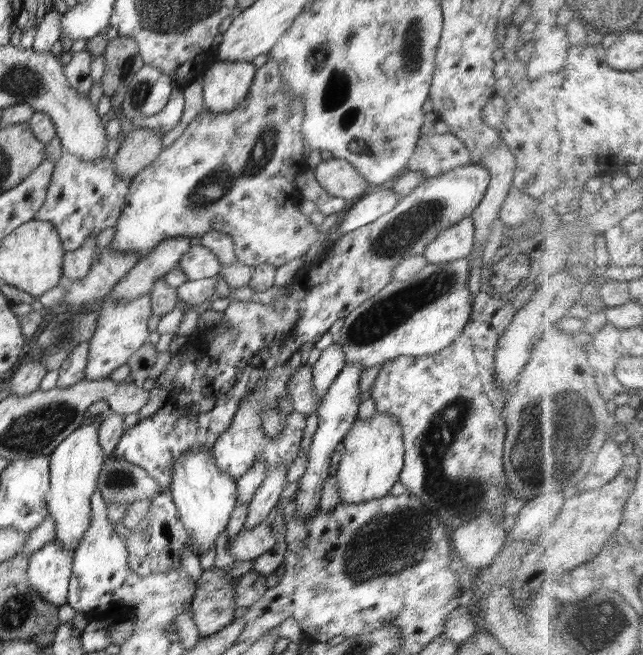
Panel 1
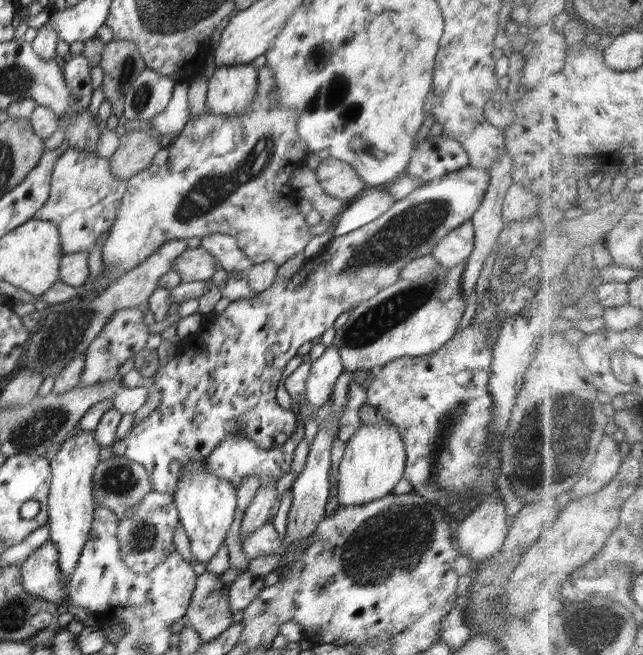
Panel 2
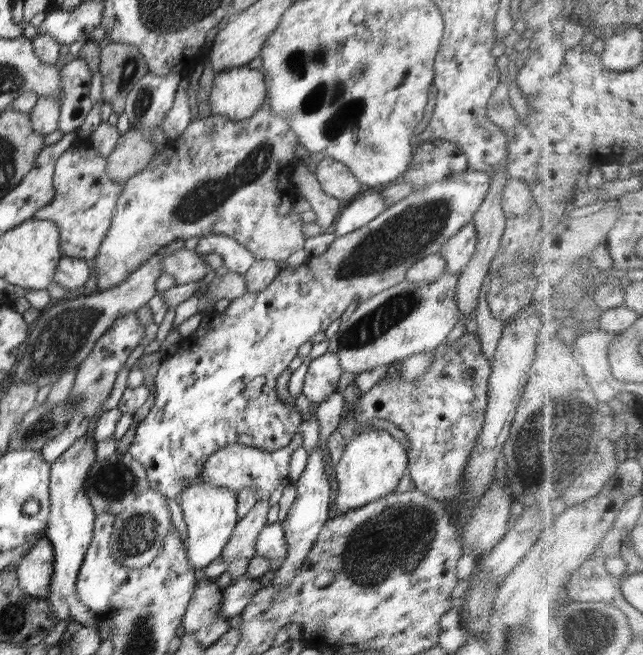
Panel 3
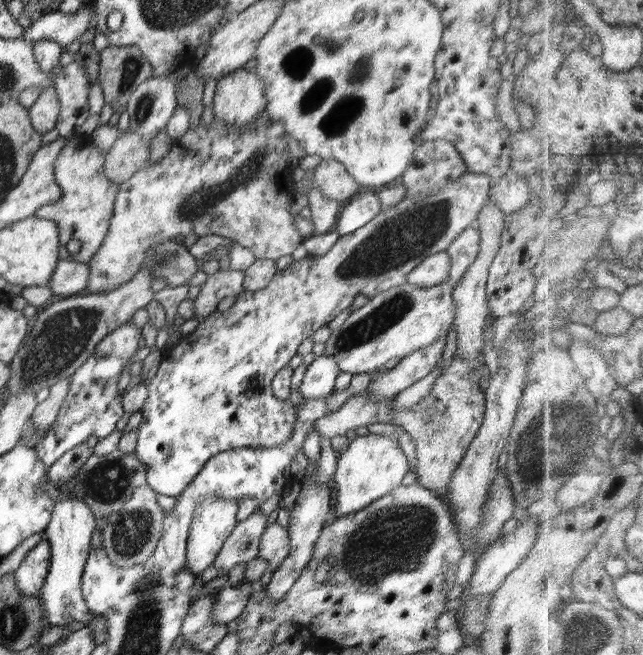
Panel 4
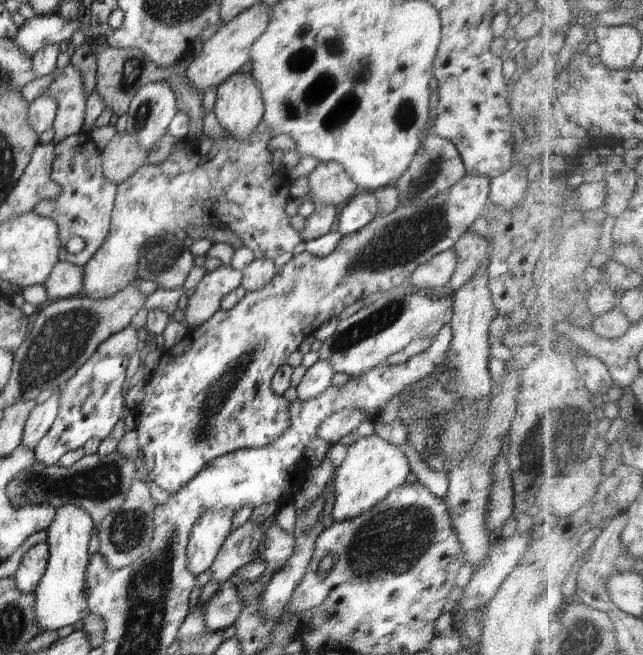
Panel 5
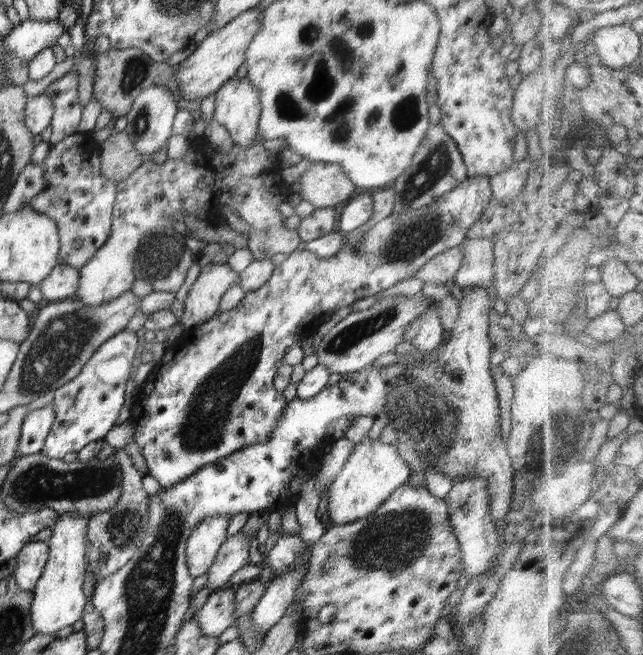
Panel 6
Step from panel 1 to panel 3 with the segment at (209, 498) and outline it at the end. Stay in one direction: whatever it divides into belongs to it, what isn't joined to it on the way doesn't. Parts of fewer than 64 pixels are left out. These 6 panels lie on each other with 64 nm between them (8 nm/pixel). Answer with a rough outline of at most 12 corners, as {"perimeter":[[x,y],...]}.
{"perimeter":[[199,475],[177,501],[195,570],[221,555],[239,522],[237,494]]}

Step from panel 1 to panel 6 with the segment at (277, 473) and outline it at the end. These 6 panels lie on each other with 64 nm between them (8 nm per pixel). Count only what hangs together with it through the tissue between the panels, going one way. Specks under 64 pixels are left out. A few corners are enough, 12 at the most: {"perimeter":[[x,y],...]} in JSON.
{"perimeter":[[243,531],[221,544],[208,569],[206,588],[223,587],[250,564]]}

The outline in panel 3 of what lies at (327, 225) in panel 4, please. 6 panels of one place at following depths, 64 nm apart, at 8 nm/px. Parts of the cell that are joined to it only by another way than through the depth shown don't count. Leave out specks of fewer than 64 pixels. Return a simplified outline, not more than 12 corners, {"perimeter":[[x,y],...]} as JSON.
{"perimeter":[[304,162],[289,179],[328,230],[342,202],[322,190]]}

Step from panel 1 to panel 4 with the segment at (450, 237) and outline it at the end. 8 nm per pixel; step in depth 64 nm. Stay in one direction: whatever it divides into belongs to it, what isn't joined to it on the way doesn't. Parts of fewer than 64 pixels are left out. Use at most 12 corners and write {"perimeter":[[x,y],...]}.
{"perimeter":[[476,225],[463,230],[446,248],[448,280],[456,286],[480,254]]}

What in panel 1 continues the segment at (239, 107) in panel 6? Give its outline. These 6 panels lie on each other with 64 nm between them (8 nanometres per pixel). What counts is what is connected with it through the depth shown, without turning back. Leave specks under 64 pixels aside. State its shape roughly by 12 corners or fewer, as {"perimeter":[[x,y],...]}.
{"perimeter":[[215,60],[202,81],[205,108],[234,110],[256,69]]}

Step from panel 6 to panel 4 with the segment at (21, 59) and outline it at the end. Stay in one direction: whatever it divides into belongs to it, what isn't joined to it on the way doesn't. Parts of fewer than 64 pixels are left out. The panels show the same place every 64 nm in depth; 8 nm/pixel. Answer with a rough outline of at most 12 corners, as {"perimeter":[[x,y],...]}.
{"perimeter":[[92,2],[43,13],[21,37],[65,48],[93,27]]}

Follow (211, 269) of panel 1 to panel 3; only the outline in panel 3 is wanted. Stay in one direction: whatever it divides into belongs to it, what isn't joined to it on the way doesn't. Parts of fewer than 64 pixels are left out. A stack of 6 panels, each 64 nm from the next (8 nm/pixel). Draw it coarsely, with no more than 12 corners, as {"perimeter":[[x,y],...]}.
{"perimeter":[[194,250],[164,255],[160,268],[176,285],[204,279],[212,258]]}

